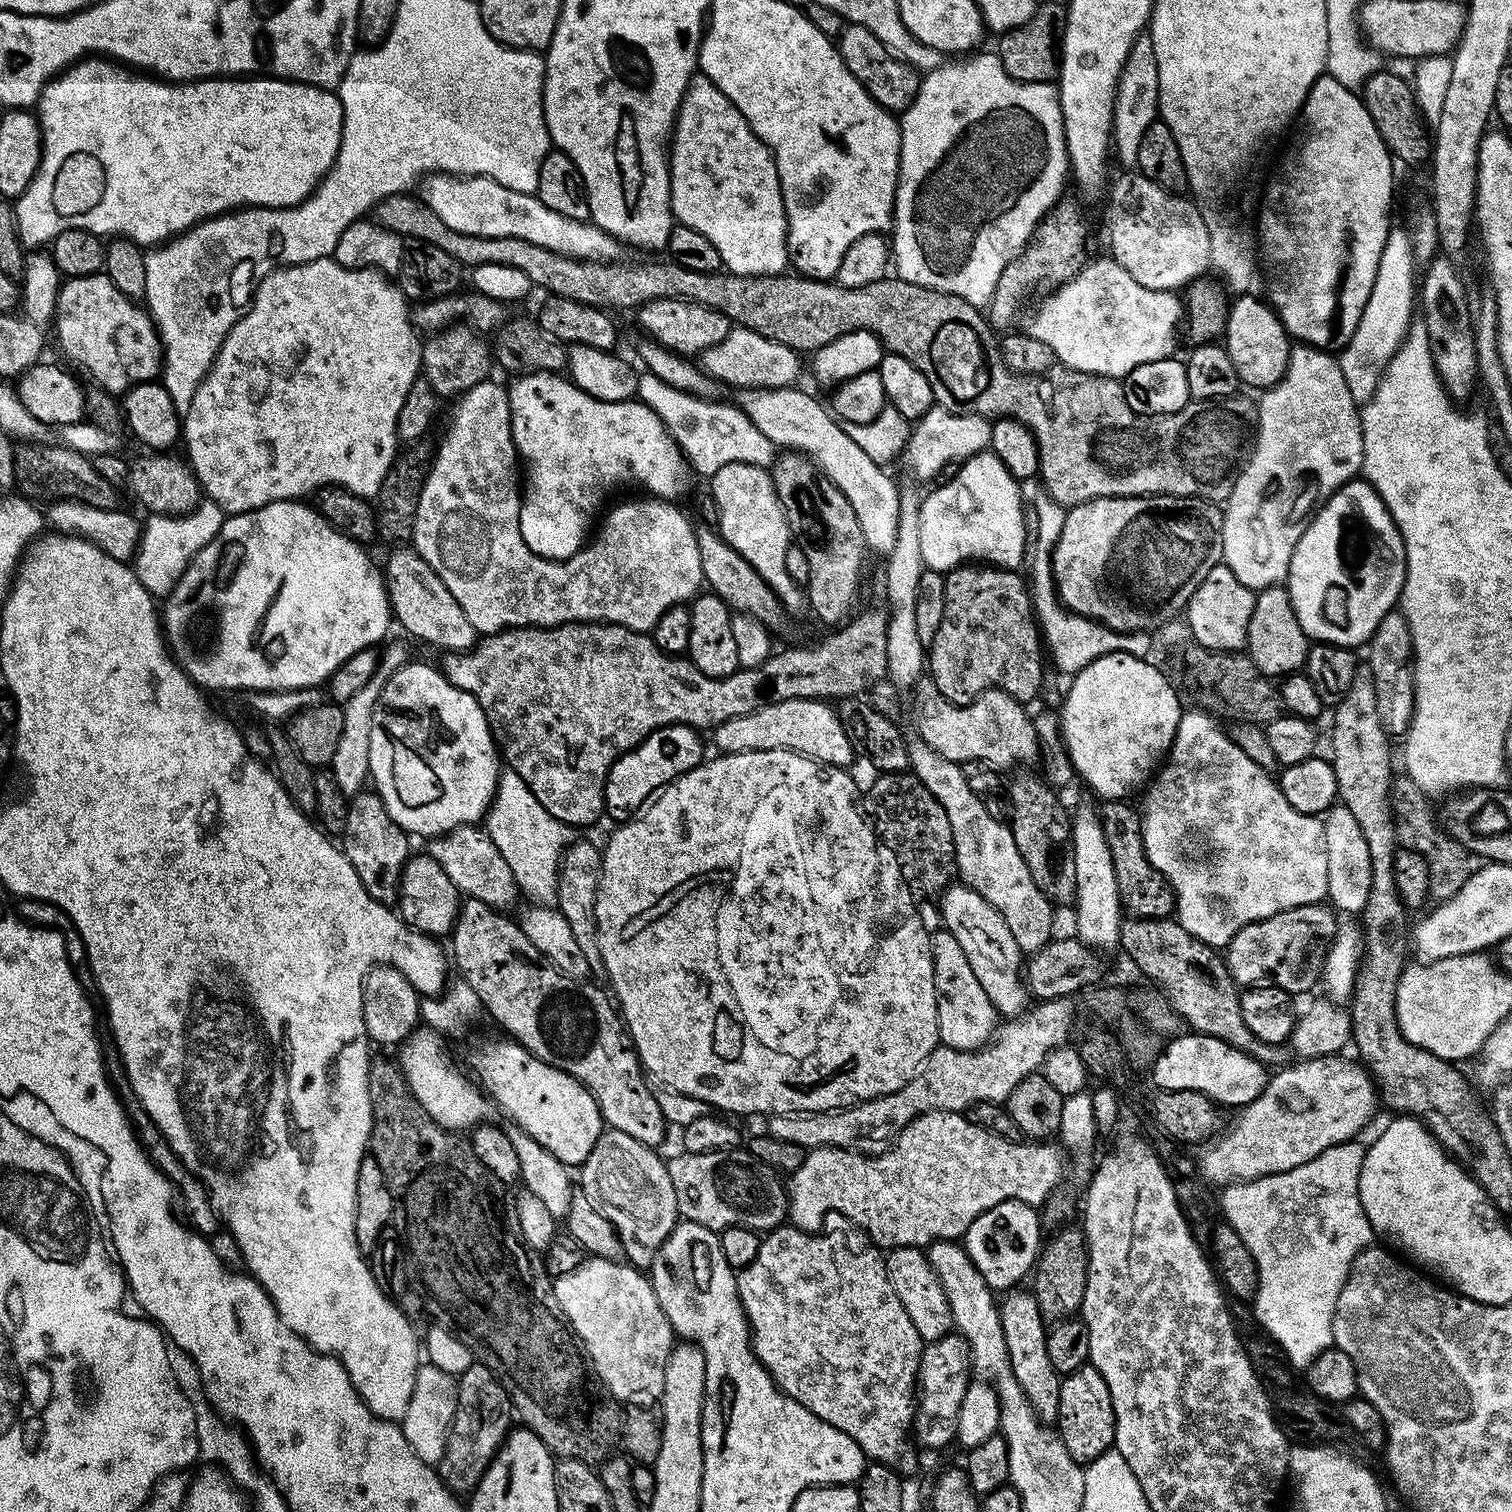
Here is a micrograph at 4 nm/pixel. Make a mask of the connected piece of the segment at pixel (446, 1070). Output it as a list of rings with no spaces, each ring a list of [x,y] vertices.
[[[420,1026],[409,1033],[399,1045],[400,1072],[404,1075],[404,1081],[407,1082],[412,1097],[424,1107],[426,1114],[430,1114],[430,1118],[434,1118],[434,1122],[438,1122],[438,1126],[447,1128],[449,1132],[471,1129],[478,1118],[488,1122],[495,1121],[497,1119],[495,1116],[498,1116],[496,1105],[471,1079],[468,1081],[452,1065],[444,1039],[441,1033],[434,1032],[427,1026]]]

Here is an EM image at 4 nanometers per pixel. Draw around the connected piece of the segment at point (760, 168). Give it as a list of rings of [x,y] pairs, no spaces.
[[[701,72],[692,77],[680,103],[669,145],[669,168],[673,217],[698,230],[698,234],[706,234],[714,250],[718,250],[721,265],[731,275],[778,276],[789,267],[788,215],[784,209],[776,161],[753,133],[741,111]]]

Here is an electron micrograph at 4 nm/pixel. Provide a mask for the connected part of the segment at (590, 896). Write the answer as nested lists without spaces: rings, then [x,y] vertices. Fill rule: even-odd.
[[[579,840],[568,845],[564,859],[560,862],[560,881],[556,891],[555,907],[562,914],[562,918],[566,918],[582,954],[586,954],[586,962],[590,962],[592,976],[600,978],[604,976],[604,963],[602,962],[602,950],[598,950],[598,938],[596,937],[596,895],[600,889],[599,871],[602,852],[590,841]]]

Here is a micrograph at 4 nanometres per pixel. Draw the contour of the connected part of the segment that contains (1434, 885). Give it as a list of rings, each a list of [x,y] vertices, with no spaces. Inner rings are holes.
[[[1400,774],[1392,782],[1392,818],[1396,822],[1396,839],[1399,847],[1415,848],[1422,858],[1426,858],[1426,866],[1430,866],[1430,890],[1429,897],[1433,901],[1443,902],[1454,898],[1458,890],[1462,890],[1464,883],[1469,880],[1474,871],[1474,857],[1468,849],[1463,848],[1453,836],[1449,836],[1448,829],[1438,819],[1438,812],[1435,812],[1430,805],[1428,793],[1417,786],[1407,774]]]

